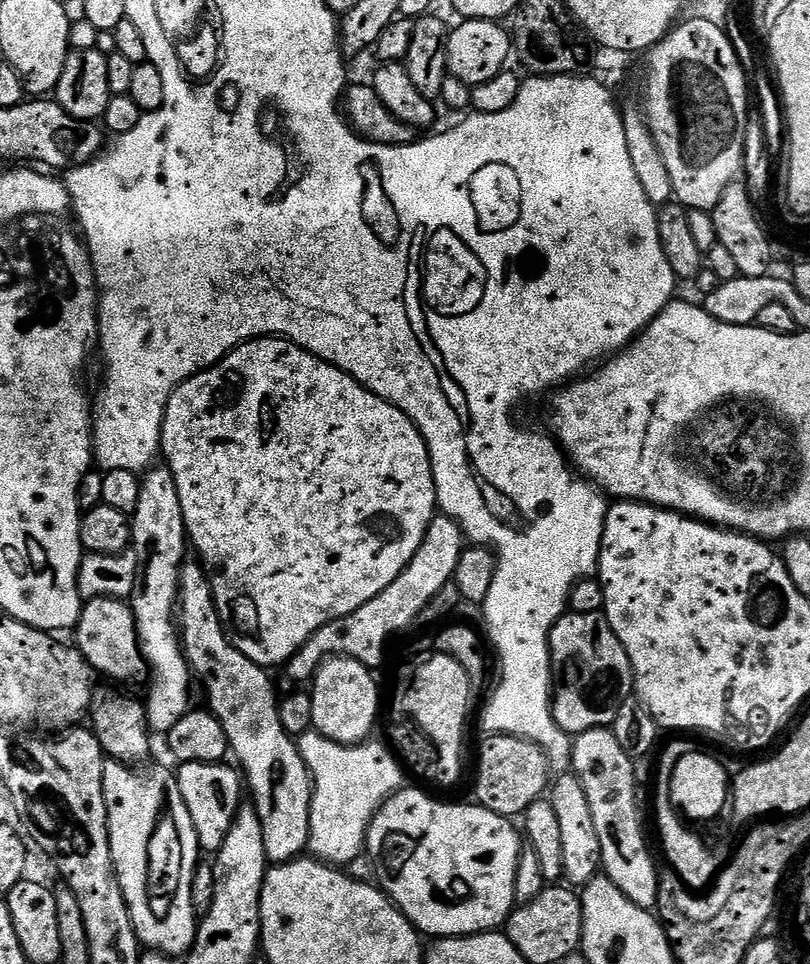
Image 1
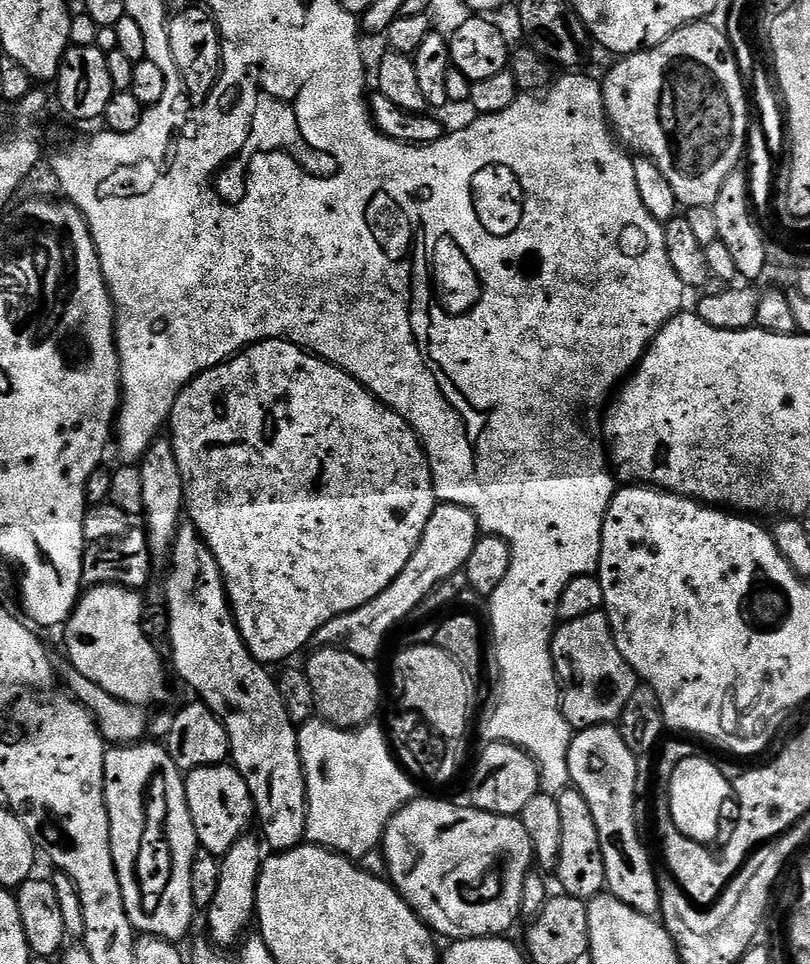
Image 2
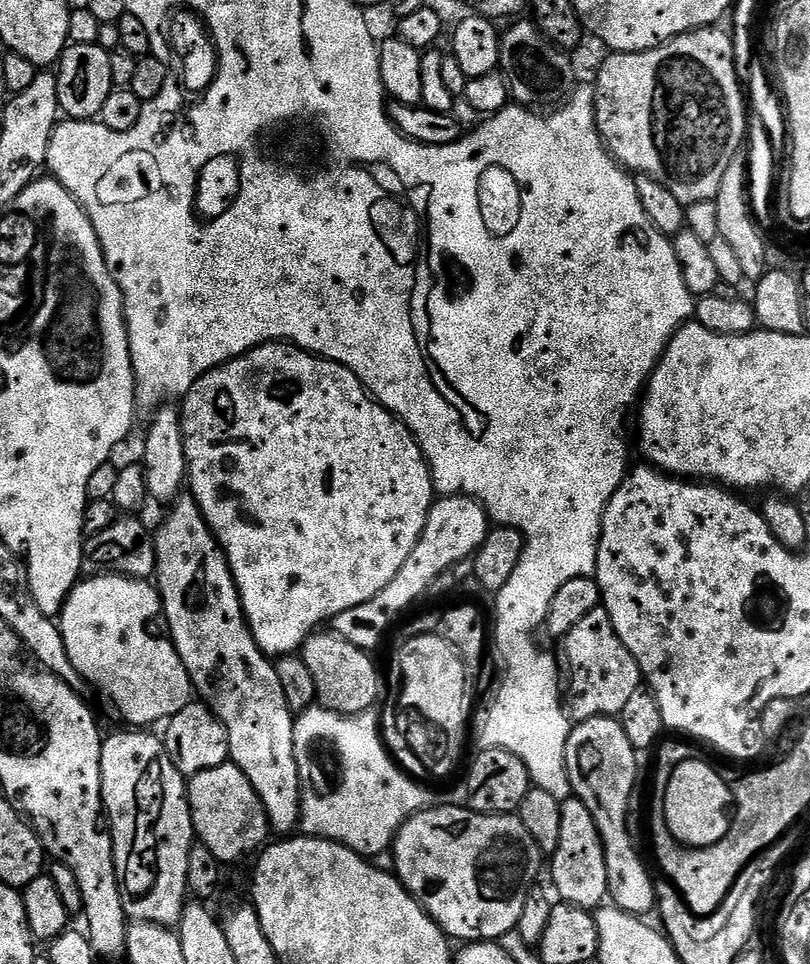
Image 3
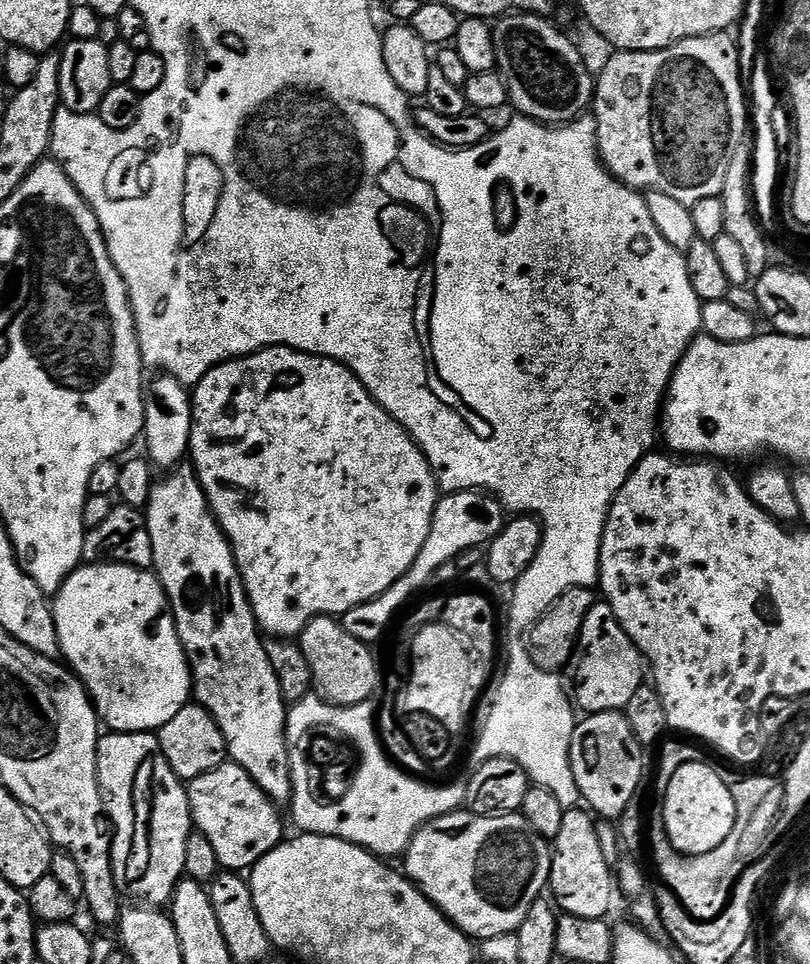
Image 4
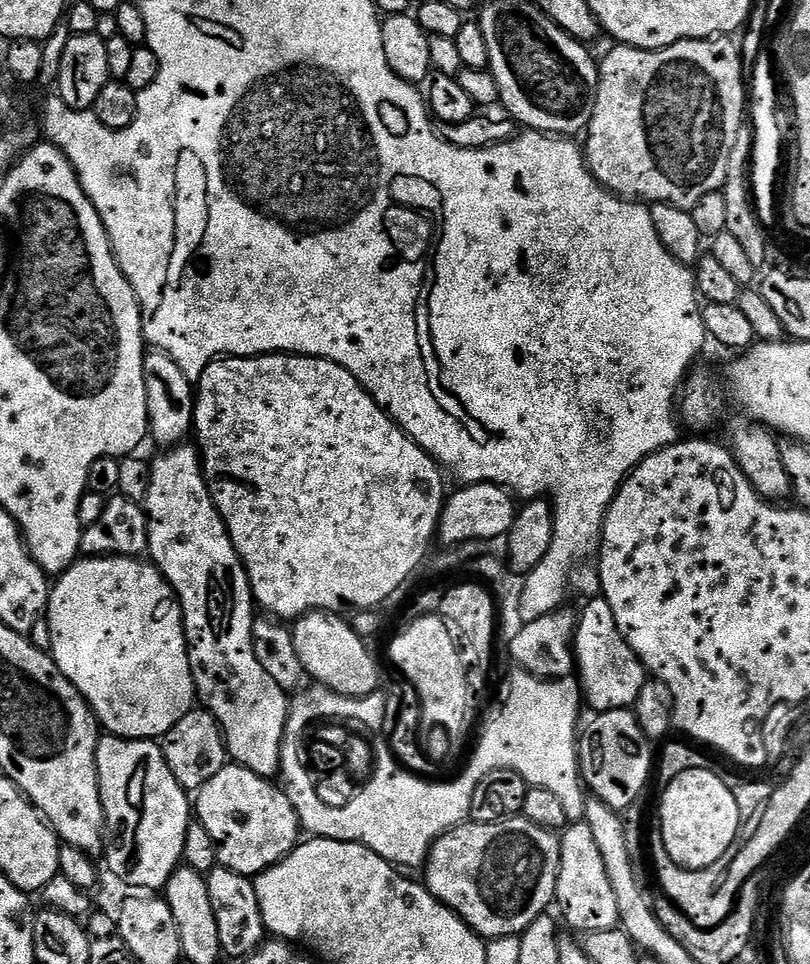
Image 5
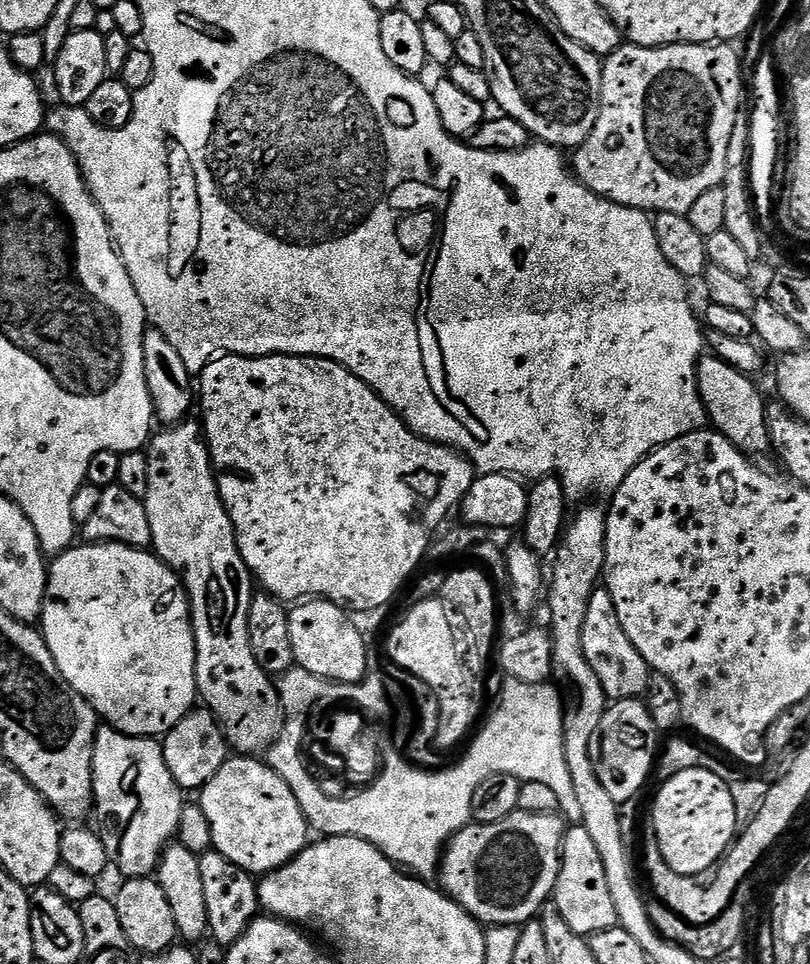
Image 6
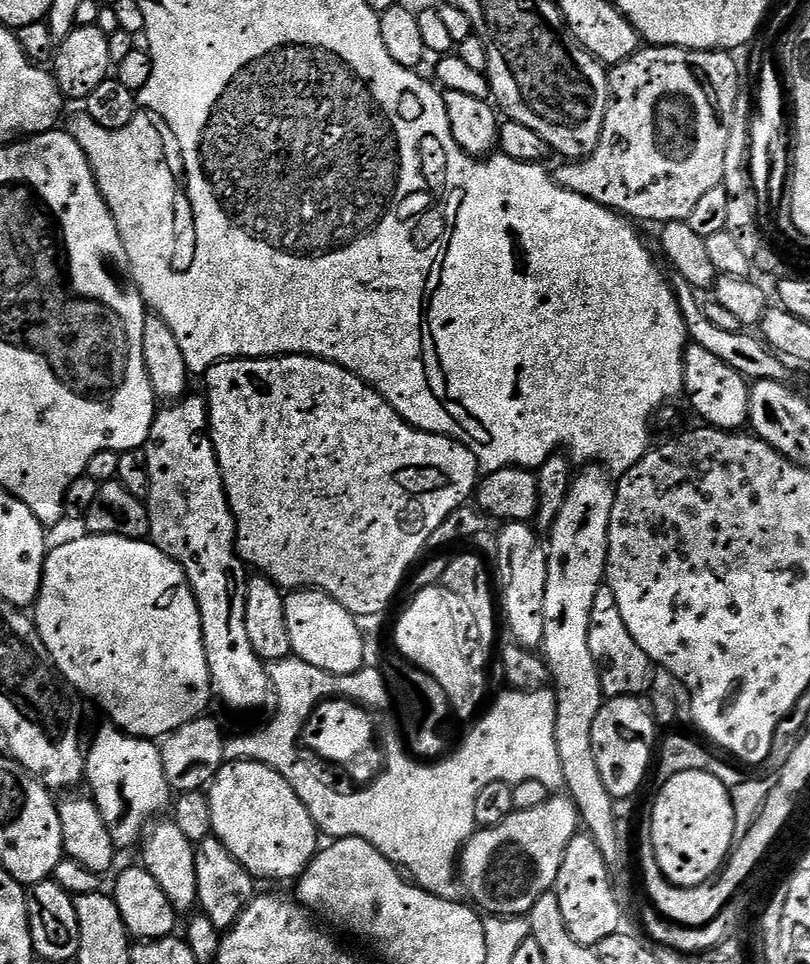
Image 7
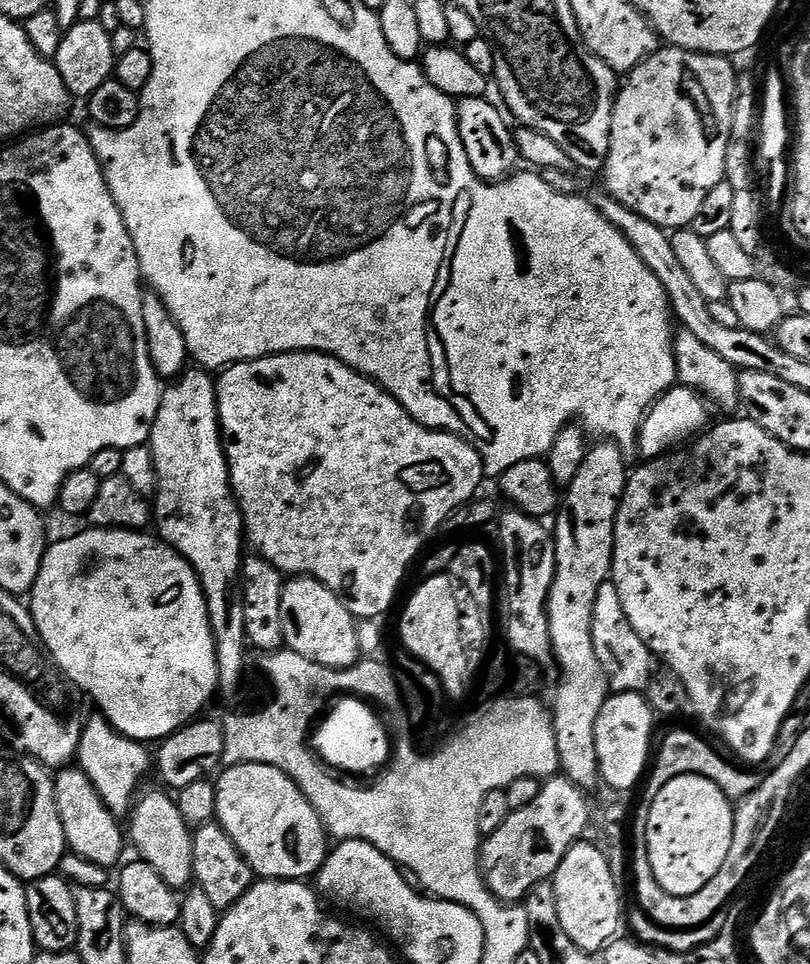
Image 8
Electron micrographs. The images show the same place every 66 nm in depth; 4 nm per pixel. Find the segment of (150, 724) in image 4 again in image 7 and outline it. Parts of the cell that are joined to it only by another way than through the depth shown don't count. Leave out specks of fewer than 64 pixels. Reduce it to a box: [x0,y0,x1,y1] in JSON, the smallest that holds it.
[34,534,213,742]

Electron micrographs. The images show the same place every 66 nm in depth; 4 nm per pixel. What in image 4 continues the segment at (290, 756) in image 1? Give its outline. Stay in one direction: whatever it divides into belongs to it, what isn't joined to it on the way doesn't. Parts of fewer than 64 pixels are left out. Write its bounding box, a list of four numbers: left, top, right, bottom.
[146,462,292,806]

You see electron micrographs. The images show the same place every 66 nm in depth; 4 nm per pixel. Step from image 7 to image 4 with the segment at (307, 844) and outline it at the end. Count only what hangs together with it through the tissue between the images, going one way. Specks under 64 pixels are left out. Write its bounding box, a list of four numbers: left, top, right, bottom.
[187,762,285,873]

